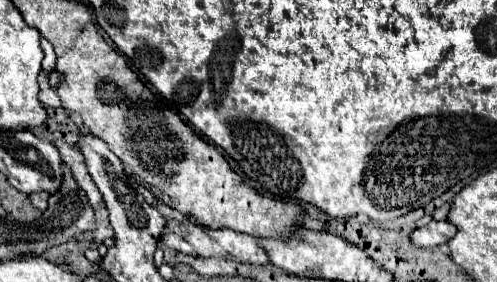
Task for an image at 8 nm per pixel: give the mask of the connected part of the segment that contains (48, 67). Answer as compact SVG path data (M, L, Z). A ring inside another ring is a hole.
M42 38L42 50L44 50L44 62L42 62L42 71L38 77L38 84L40 86L39 92L39 100L40 94L42 94L42 82L46 80L46 84L48 84L48 76L54 72L54 68L56 68L56 54L54 54L54 50L52 50L52 44L46 40L46 38Z

